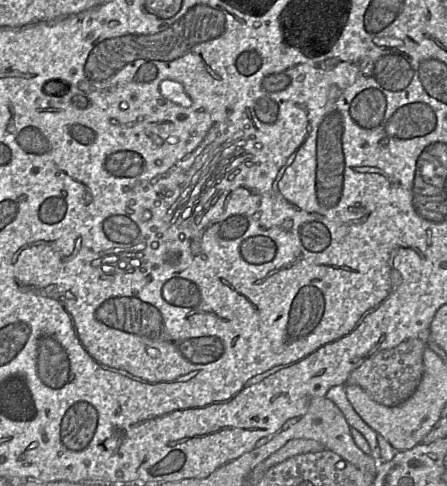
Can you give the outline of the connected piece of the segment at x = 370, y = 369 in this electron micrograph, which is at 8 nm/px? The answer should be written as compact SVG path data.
M410 338L395 347L384 349L365 360L353 370L346 384L360 386L374 401L385 406L398 406L416 391L423 373L425 338Z

